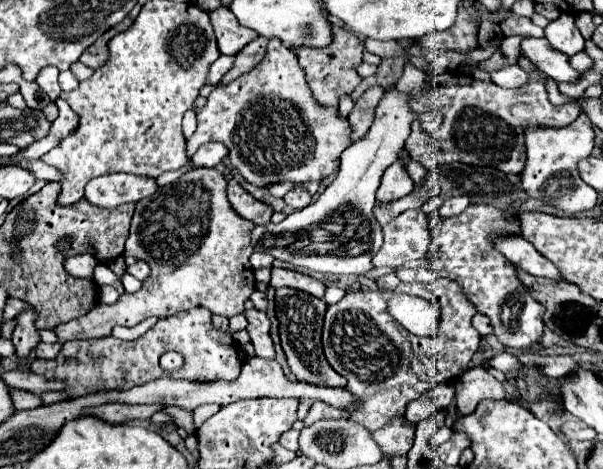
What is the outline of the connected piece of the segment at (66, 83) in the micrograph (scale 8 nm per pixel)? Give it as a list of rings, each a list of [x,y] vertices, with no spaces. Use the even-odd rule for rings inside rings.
[[[67,70],[67,72],[61,72],[59,74],[59,86],[61,86],[61,90],[65,90],[65,92],[71,92],[71,90],[75,90],[77,88],[77,78]]]

